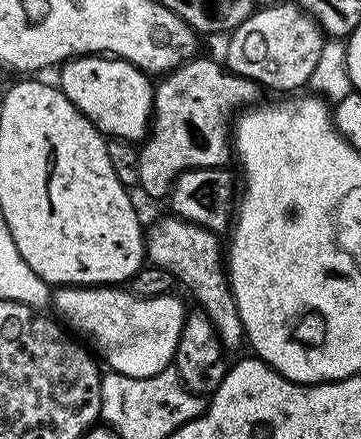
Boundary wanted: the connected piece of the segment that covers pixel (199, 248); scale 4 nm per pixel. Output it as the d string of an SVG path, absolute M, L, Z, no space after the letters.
M169 217L151 226L149 223L145 231L147 259L161 270L169 270L175 279L182 278L183 284L194 293L195 300L203 306L199 307L214 325L223 351L240 349L246 342L246 329L240 320L234 293L230 291L228 270L224 265L224 246L218 243L219 235L194 222L186 222L183 218Z

